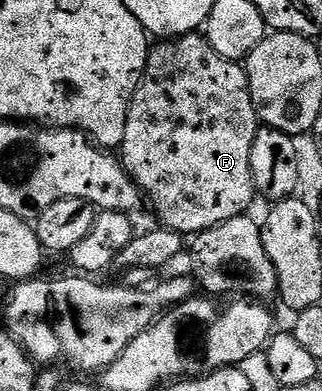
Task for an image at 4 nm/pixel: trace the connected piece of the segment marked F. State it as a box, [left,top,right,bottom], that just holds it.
[120,33,260,236]

